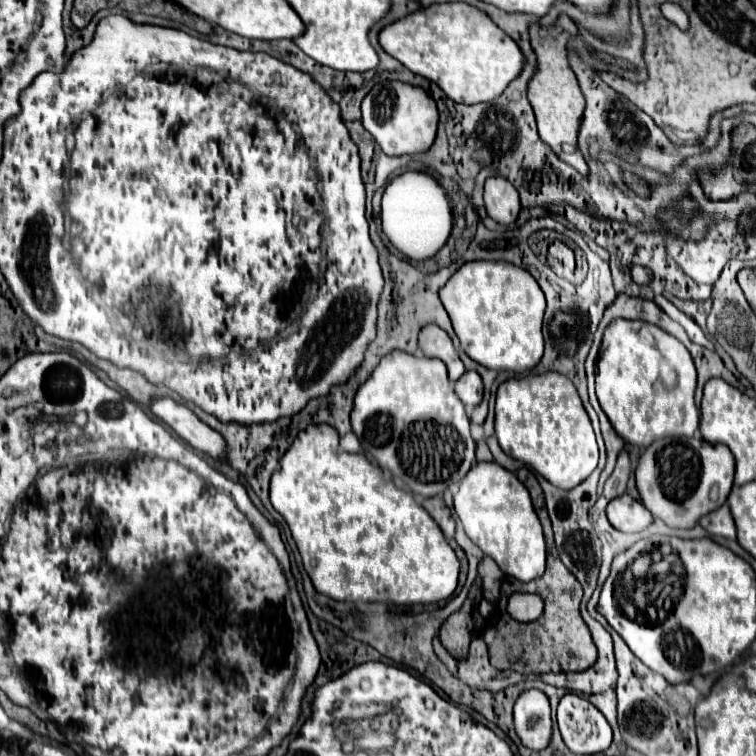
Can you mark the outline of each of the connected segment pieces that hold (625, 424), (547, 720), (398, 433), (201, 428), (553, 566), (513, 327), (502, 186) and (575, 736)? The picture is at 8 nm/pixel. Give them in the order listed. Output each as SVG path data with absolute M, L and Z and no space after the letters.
M629 319L611 321L605 329L595 367L597 399L613 429L627 443L647 447L659 437L695 435L699 427L699 411L693 401L695 383L691 353L663 329Z
M539 689L523 691L515 703L515 733L531 751L543 751L551 743L553 723L549 699Z
M403 351L385 355L371 377L357 389L351 427L363 451L415 495L435 497L443 493L451 483L461 481L475 463L475 441L469 433L469 417L445 373L445 363L437 359L419 359Z
M157 399L153 401L151 411L167 425L171 425L171 429L197 451L217 461L227 461L227 443L223 435L201 423L189 407L177 405L173 399Z
M523 467L519 471L519 479L525 483L525 487L529 489L531 497L533 497L533 505L537 509L537 515L541 519L543 531L545 531L545 541L547 541L547 571L539 577L533 579L529 583L519 583L517 579L507 579L503 583L503 591L501 591L501 599L507 599L511 593L515 591L523 591L523 593L537 593L543 597L545 601L545 611L537 621L531 623L519 623L515 619L509 617L509 613L505 609L499 609L497 619L485 629L485 641L489 647L489 657L491 657L491 665L495 669L501 671L517 671L523 675L543 675L543 673L569 673L569 671L585 671L589 669L595 661L597 661L597 647L593 645L591 633L579 613L579 601L583 597L583 589L579 585L579 581L573 577L573 573L561 563L555 543L553 543L553 531L551 531L551 521L545 509L545 501L543 501L543 491L533 475L533 471L529 471L527 467Z
M473 261L461 265L453 277L441 287L439 299L445 305L453 329L461 341L461 349L479 365L495 371L513 371L523 373L531 367L535 367L543 355L543 313L545 313L545 297L541 293L541 287L529 273L523 269L517 269L515 265L509 265L505 261Z
M489 177L485 181L485 209L497 223L511 225L519 211L519 193L505 177Z
M567 693L559 701L557 723L565 745L577 755L601 753L611 745L609 723L593 703L577 693Z

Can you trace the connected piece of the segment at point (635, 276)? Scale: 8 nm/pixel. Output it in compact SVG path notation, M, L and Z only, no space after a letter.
M633 265L633 267L631 267L631 279L633 279L637 285L649 285L651 279L653 279L653 273L651 273L647 267Z

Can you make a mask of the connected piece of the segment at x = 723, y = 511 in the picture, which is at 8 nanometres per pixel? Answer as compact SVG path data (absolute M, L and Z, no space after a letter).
M721 505L721 509L715 509L713 513L707 513L705 517L701 517L699 525L711 535L735 539L735 523L733 523L729 505Z

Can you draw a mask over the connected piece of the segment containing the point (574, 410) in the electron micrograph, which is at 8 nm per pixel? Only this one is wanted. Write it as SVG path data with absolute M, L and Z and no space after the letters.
M545 371L525 379L509 379L497 389L495 435L501 449L533 467L551 485L573 489L597 467L599 449L589 415L575 385L561 373Z

